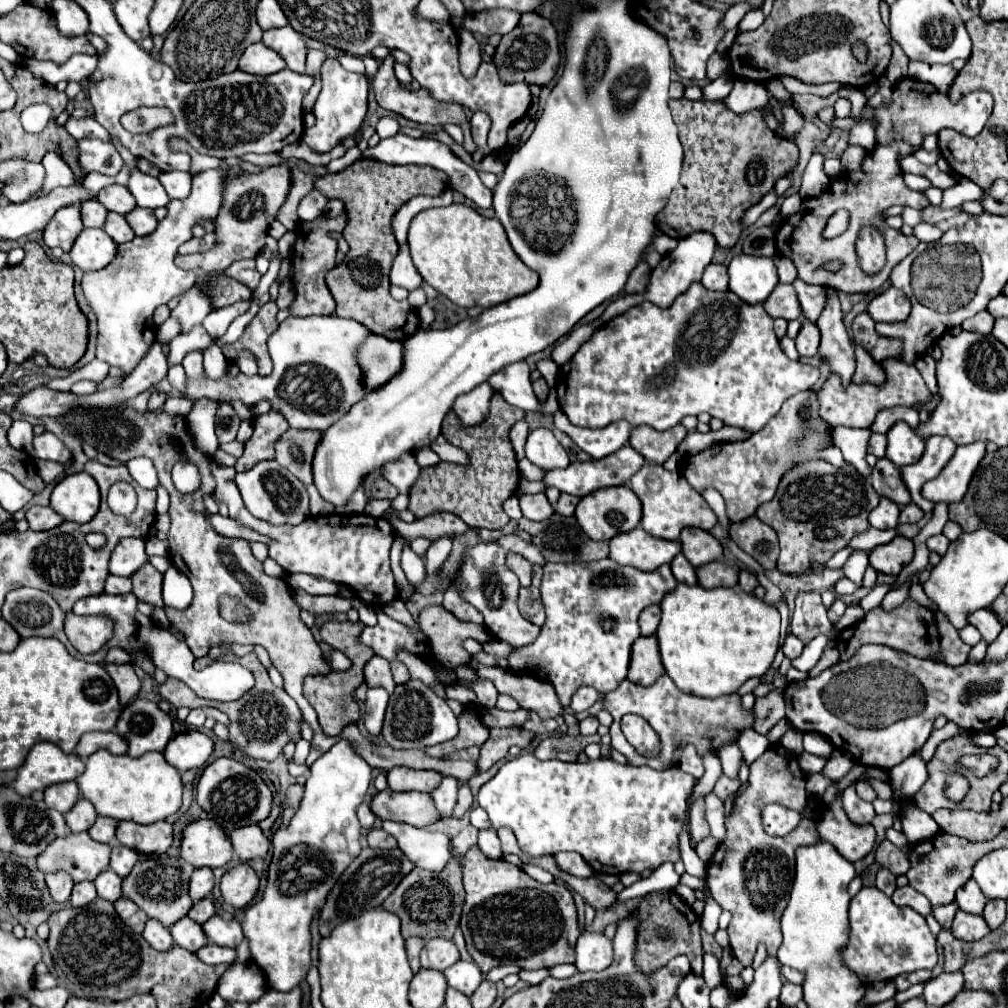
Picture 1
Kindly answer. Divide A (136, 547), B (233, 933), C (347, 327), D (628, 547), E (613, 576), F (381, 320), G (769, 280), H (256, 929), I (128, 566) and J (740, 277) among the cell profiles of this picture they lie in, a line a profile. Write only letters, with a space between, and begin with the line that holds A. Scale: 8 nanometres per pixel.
A I
B
C
D
E
F
G J
H

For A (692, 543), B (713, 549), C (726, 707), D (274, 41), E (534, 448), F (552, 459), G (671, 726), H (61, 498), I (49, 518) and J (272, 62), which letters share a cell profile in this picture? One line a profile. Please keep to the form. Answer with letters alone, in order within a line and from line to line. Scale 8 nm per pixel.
A B
C G
D
E F
H
I
J

